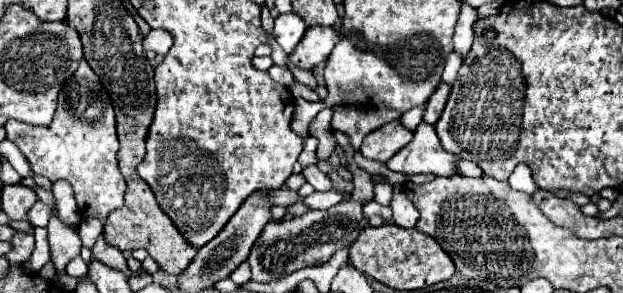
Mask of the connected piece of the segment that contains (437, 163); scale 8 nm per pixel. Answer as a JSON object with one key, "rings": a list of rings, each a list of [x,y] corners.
{"rings":[[[421,121],[413,131],[413,141],[405,145],[405,149],[401,149],[393,159],[389,159],[387,167],[403,175],[433,173],[439,177],[449,177],[457,173],[455,161],[457,157],[441,147],[435,127]]]}

